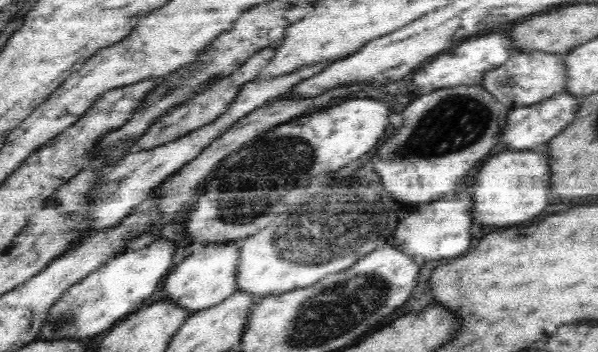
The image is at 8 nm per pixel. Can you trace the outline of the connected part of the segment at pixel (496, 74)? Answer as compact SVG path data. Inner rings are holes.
M516 51L501 67L486 72L481 82L485 89L495 96L499 102L513 109L519 106L536 104L565 92L565 83L567 83L567 78L565 78L567 74L565 73L567 73L565 62L556 53Z

